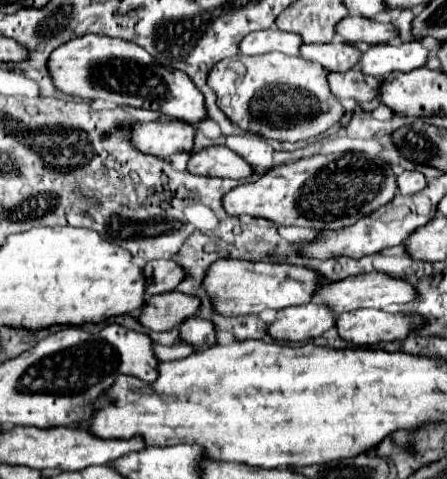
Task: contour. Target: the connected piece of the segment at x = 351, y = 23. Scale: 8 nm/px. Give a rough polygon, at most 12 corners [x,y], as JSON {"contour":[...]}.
{"contour":[[346,16],[340,38],[382,38],[346,42],[392,42],[400,36],[394,24]]}

